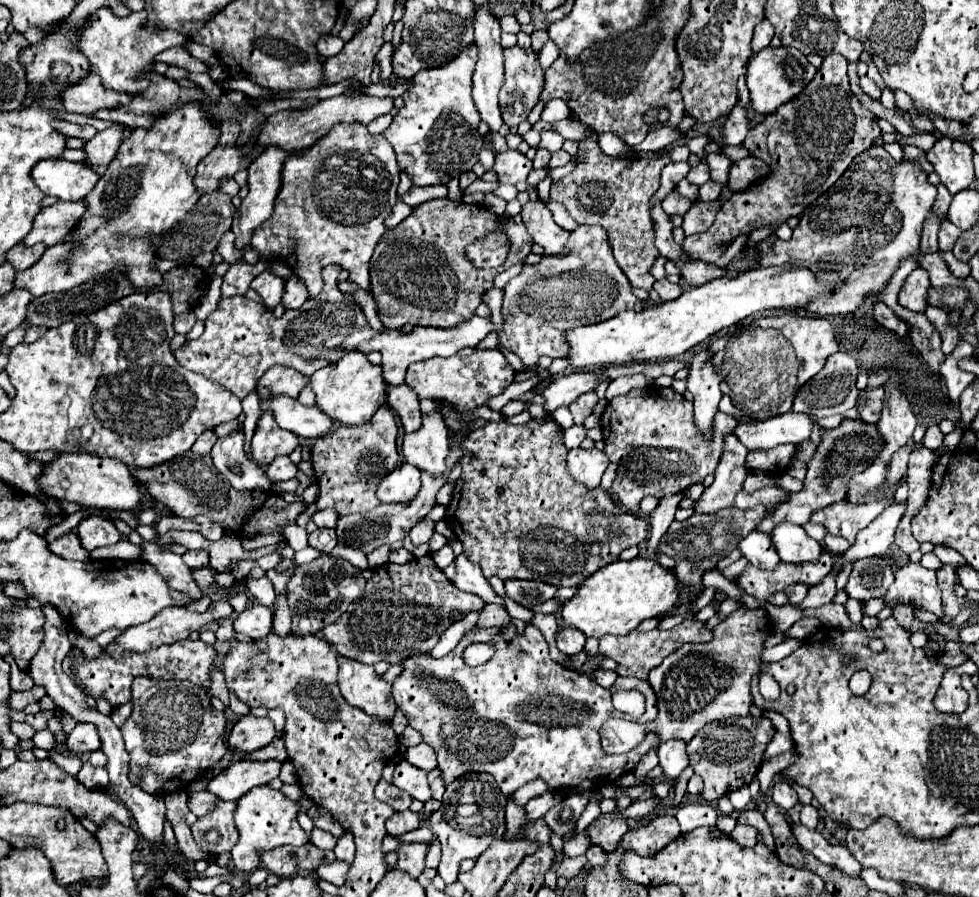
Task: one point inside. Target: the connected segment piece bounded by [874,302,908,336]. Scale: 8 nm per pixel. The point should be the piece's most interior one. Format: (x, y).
(883, 315)

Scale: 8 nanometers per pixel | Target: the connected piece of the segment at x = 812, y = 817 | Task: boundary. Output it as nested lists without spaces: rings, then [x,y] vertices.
[[[812,804],[802,806],[802,812],[800,812],[800,822],[802,822],[804,826],[808,826],[810,830],[816,830],[816,828],[818,828],[818,810],[816,810]]]

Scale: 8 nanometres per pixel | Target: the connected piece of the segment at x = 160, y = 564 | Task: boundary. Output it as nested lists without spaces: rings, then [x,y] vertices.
[[[144,542],[142,550],[144,550],[144,558],[152,562],[152,566],[156,566],[156,570],[164,576],[164,580],[172,590],[178,590],[192,600],[200,600],[204,596],[192,578],[192,570],[182,562],[178,554],[164,552],[160,546],[150,542]]]

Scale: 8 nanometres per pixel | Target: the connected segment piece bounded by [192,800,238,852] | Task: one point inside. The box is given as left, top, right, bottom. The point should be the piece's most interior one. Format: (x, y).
(221, 820)

